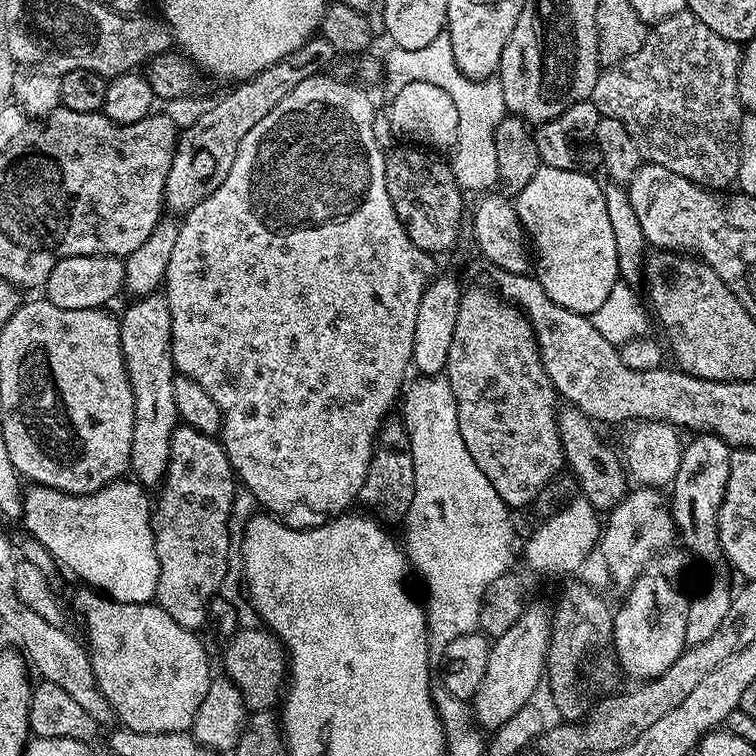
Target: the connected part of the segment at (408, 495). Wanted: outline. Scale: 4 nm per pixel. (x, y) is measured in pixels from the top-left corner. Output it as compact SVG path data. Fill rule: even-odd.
M403 419L385 420L376 436L376 451L372 453L370 470L366 474L366 482L362 482L358 500L361 505L364 503L369 508L365 508L369 513L375 514L388 526L393 526L399 520L401 523L414 502L414 458L411 451Z

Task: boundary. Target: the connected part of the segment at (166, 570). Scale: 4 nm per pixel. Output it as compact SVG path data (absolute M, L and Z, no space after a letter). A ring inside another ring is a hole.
M181 423L174 430L170 442L168 473L159 485L160 497L155 497L152 513L152 533L156 539L156 553L160 569L155 603L160 605L178 626L200 630L208 618L208 604L223 589L230 571L228 565L228 523L234 520L232 503L236 501L238 481L232 463L224 452L224 445L217 437L207 436Z

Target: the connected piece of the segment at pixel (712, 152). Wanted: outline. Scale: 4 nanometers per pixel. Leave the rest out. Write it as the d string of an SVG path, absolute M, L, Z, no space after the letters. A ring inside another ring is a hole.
M685 10L651 25L638 54L626 58L621 64L605 67L596 80L590 99L601 116L618 118L618 122L628 127L630 138L634 138L634 146L640 151L641 161L666 166L666 170L674 170L674 174L682 174L682 178L701 184L703 188L724 190L737 183L740 165L740 127L746 115L738 94L741 55L742 48L737 41L714 34L706 22Z

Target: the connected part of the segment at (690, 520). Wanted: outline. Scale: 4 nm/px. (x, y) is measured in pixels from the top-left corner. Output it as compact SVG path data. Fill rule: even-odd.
M700 434L692 441L683 445L684 453L678 466L678 474L670 485L670 507L672 509L672 521L676 523L676 530L683 547L693 557L700 560L720 560L720 538L718 536L718 510L722 506L722 498L726 494L726 482L730 478L730 458L733 449L729 448L722 438L711 434Z

